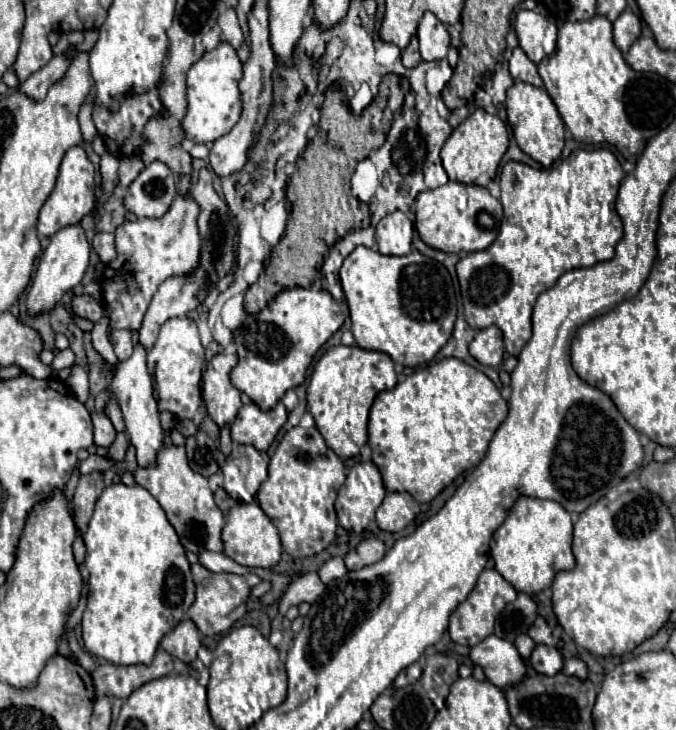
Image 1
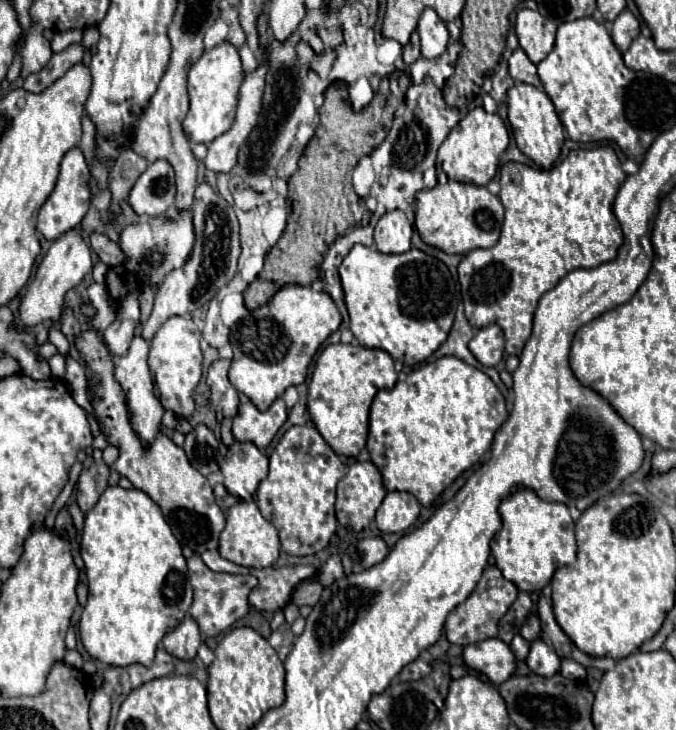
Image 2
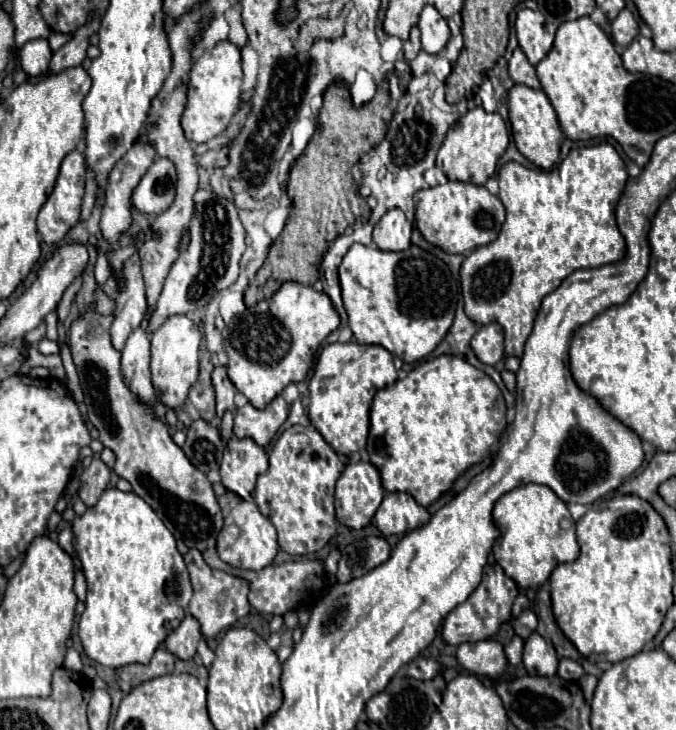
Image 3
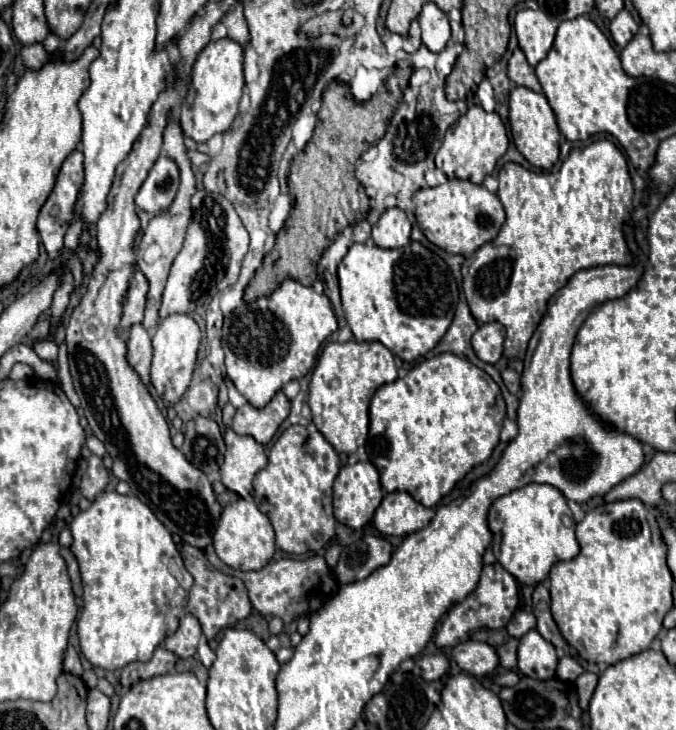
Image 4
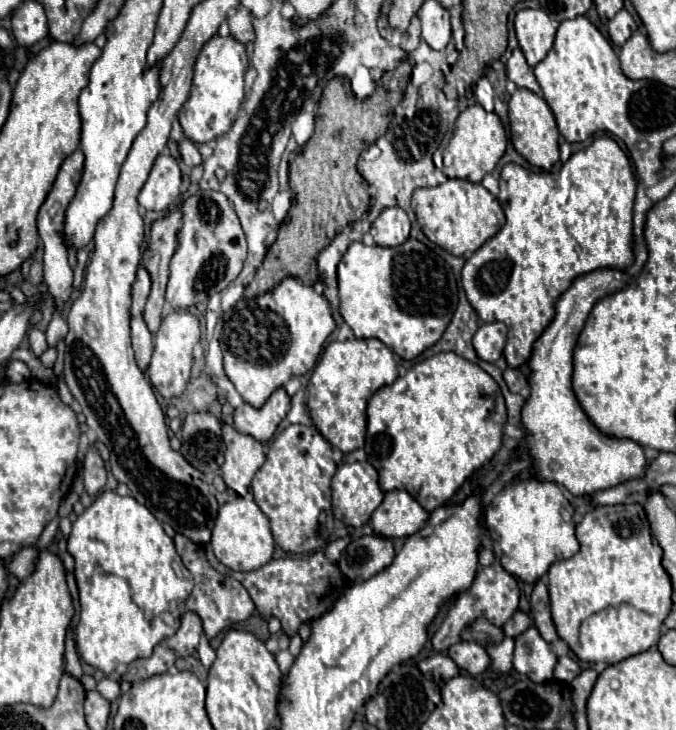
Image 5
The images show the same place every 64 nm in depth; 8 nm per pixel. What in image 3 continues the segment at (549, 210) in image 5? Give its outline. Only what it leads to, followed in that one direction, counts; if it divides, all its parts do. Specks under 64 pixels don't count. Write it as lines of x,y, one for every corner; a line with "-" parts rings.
602,142
602,144
596,144
596,146
586,146
586,148
574,148
570,150
570,154
560,162
558,168
554,170
532,170
532,168
526,168
518,162
506,162
500,172
498,172
499,193
498,196
506,208
506,220
502,224
502,230
500,230
500,236
488,244
488,246
480,246
476,248
470,256
464,258
462,262
462,268
460,268
460,284
462,284
462,296
464,296
464,312
466,316
474,322
474,324
490,324
496,322
504,328
504,336
506,336
506,356
522,356
524,352
524,342
528,340
530,332
532,332
532,326
534,326
534,318
536,318
536,312
540,308
540,302
546,294
550,294
552,290
556,290
560,286
560,282
572,274
574,270
580,270
580,268
598,268
598,266
604,266
604,264
610,264
610,262
618,262
620,258
624,258
624,236
620,234
618,230
618,224
616,224
616,216
614,216
614,208
616,208
616,202
624,190
624,184
628,180
628,174
624,170
624,162
620,158
620,154
614,150
614,146
610,146
608,142

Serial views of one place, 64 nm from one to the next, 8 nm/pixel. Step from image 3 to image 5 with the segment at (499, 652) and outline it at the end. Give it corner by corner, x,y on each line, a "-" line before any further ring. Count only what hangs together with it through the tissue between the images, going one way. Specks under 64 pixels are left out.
458,642
448,648
448,656
456,662
456,666
470,676
484,674
492,666
492,658
484,646
476,642

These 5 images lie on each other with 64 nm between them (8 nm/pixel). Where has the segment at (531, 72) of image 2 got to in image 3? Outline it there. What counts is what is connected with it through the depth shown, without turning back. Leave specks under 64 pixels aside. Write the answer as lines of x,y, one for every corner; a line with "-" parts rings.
520,48
514,50
514,54
512,54
510,62
508,62
508,72
510,72
510,78
512,78
516,84
526,84
526,86
530,86
530,88
534,88
534,90
540,88
540,80
538,80
538,76
536,76
536,70
534,70
534,66
528,62
526,54
524,54

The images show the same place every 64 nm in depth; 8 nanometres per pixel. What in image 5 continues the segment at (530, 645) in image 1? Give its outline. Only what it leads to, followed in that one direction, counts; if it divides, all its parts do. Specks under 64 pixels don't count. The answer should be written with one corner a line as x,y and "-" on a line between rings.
504,638
500,644
490,646
488,654
492,658
492,668
496,672
508,674
512,670
512,654
514,654
514,638

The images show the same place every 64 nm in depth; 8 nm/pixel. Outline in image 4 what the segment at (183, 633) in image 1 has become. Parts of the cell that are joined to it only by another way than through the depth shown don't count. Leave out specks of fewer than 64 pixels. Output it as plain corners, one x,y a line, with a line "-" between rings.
186,614
180,620
178,630
164,640
164,646
180,658
190,658
196,654
196,646
198,646
200,636
202,636
202,628
200,628
198,618
192,614

